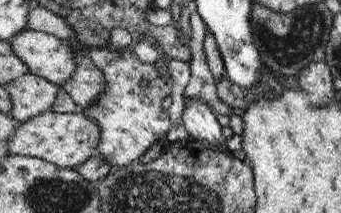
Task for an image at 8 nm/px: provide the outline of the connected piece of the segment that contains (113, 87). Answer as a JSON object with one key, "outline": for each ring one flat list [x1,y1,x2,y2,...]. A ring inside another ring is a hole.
{"outline":[[92,49,88,54,91,63,99,69,103,78,103,89,92,104,82,107,78,113,89,118,100,130,100,140,94,153,104,159,104,163,114,168,134,163,154,142,170,130,171,124,164,109,169,97,169,82,159,79,154,64,141,63,132,49,109,53,102,49],[145,84,153,84,153,92]]}

